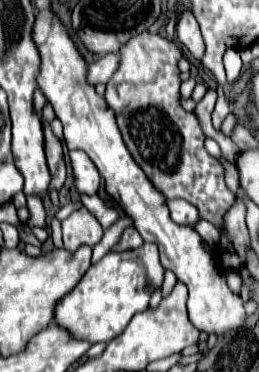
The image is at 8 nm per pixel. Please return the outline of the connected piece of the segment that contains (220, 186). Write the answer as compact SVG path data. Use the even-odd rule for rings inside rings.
M148 30L130 38L130 42L122 46L120 66L106 84L104 98L114 110L128 152L154 188L166 198L188 200L198 208L204 220L222 226L222 216L234 204L234 194L226 188L222 164L204 148L206 136L198 118L186 112L178 102L180 70L176 64L180 56L182 50L178 44L158 34L150 34Z

